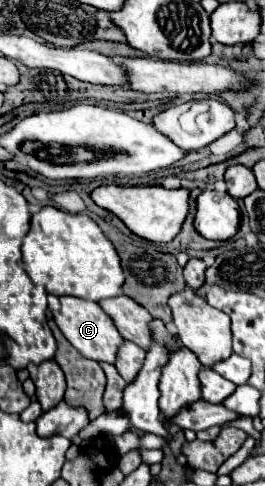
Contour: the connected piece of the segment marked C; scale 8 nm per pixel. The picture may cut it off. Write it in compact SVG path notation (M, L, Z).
M62 296L60 298L62 308L58 312L54 312L54 320L60 328L60 332L66 336L66 340L86 358L96 360L96 362L108 362L114 364L116 362L116 354L118 348L122 346L124 338L120 336L120 332L116 330L112 318L100 308L100 304L94 302L86 302L86 300L74 300L74 296Z

